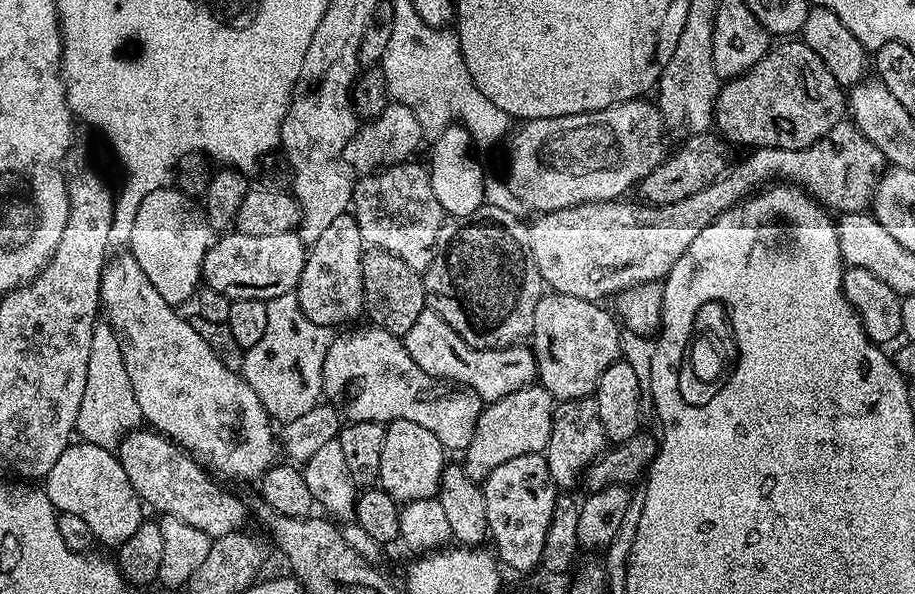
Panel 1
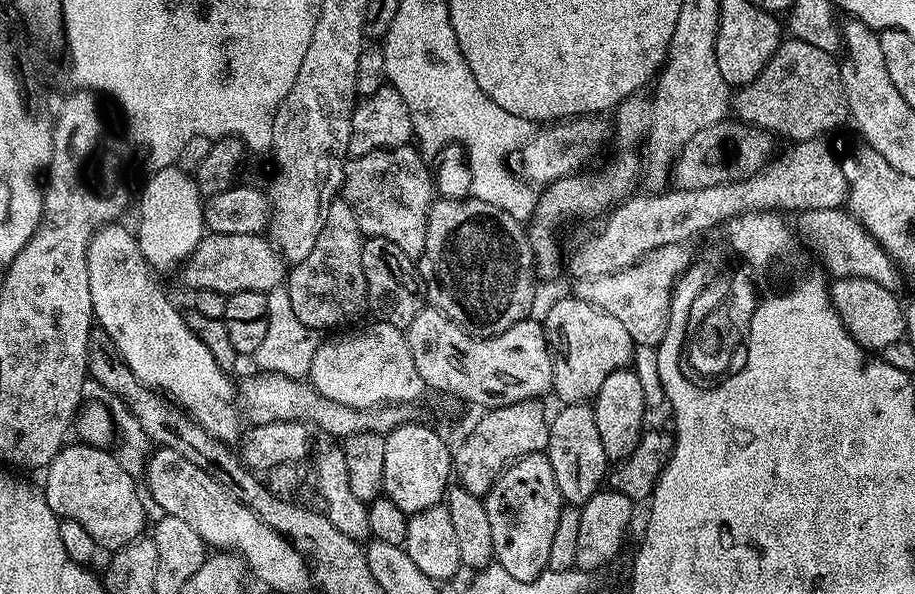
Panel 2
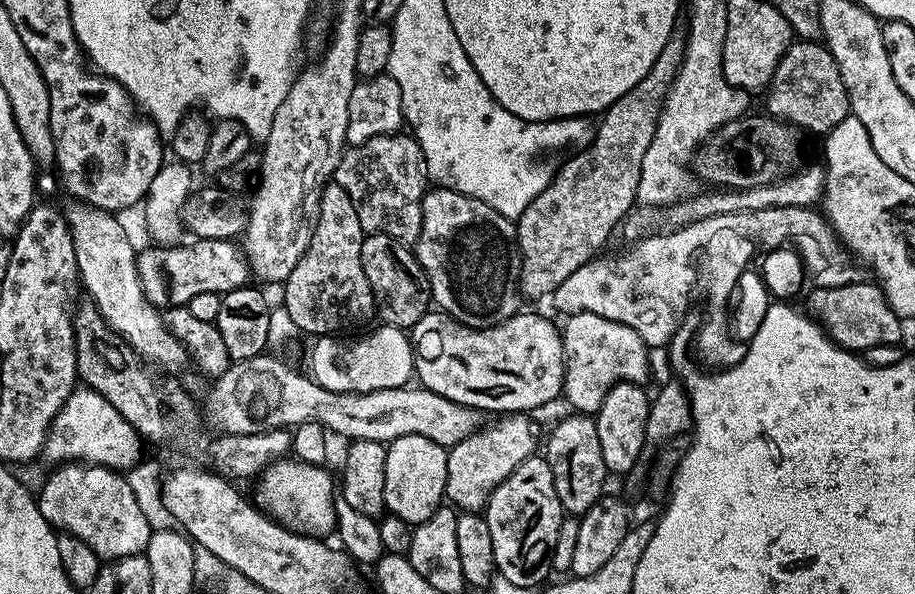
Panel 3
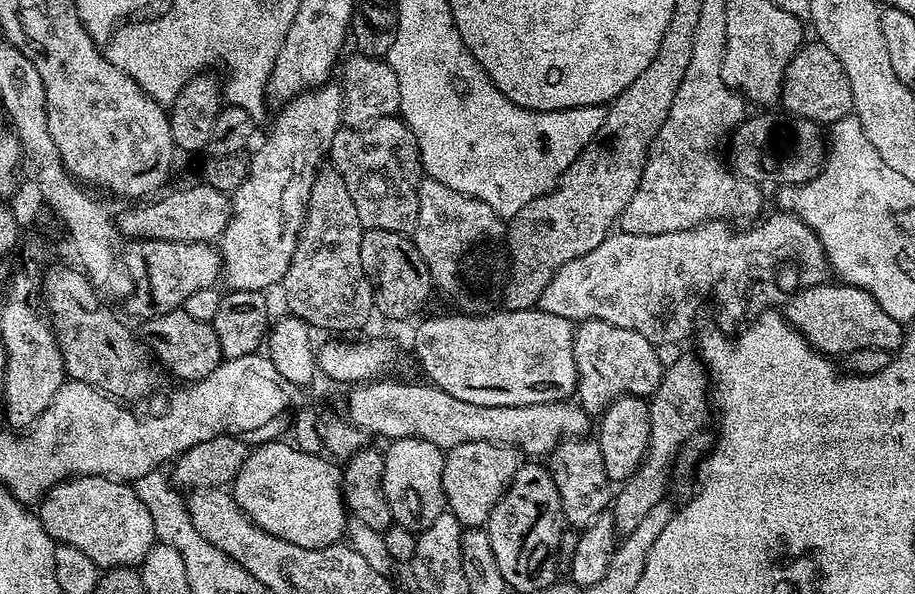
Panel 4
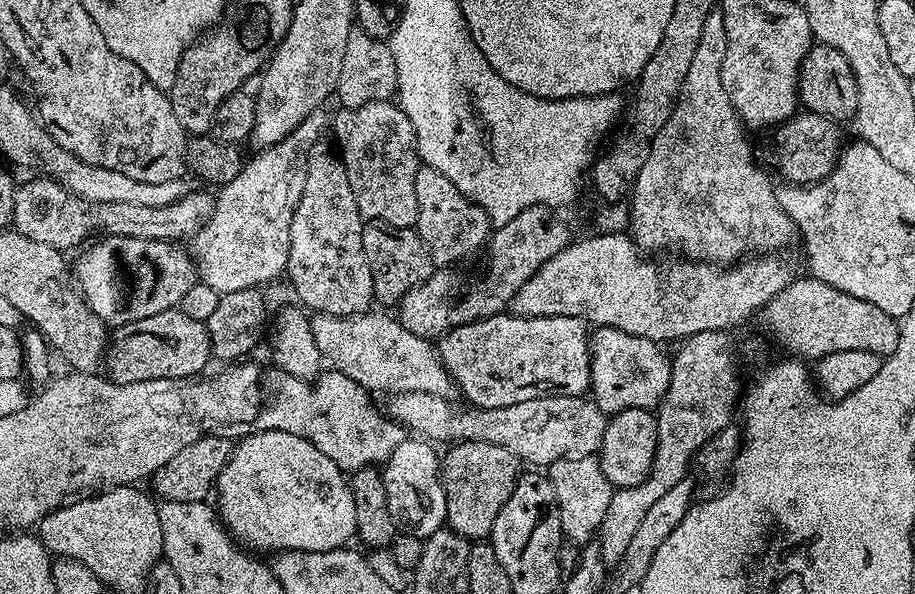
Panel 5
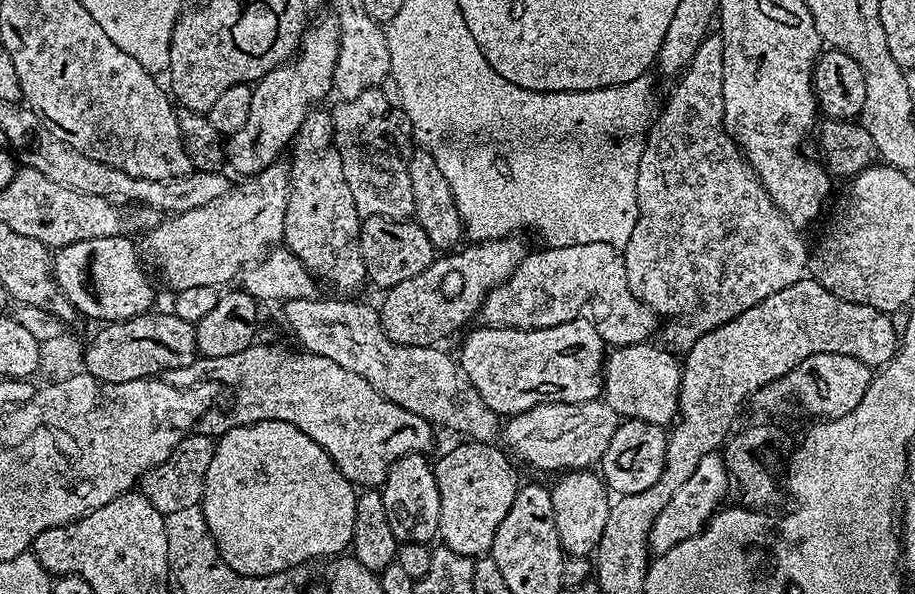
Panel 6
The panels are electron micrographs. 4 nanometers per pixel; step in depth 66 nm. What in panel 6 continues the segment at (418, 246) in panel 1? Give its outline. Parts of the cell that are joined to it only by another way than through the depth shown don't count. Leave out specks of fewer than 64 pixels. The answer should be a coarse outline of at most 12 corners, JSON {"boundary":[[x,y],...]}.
{"boundary":[[380,88],[331,113],[358,214],[414,213],[412,127]]}

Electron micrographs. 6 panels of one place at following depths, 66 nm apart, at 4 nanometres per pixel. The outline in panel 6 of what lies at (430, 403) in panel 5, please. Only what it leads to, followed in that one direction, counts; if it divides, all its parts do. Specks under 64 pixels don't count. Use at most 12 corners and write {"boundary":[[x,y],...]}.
{"boundary":[[600,398],[507,417],[507,447],[546,472],[599,465],[622,417]]}

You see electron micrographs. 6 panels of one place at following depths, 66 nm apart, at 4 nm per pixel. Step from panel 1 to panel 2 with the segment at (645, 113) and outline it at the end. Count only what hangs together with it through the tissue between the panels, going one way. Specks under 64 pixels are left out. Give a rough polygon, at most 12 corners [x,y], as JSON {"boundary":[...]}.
{"boundary":[[599,115],[552,122],[519,153],[529,185],[577,175],[610,140]]}

